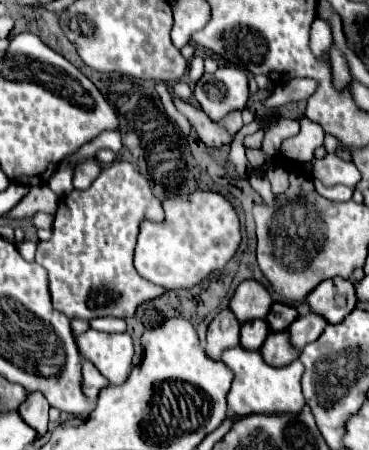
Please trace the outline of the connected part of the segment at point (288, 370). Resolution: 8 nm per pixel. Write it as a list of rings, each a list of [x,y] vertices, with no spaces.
[[[233,347],[223,351],[221,361],[233,371],[233,385],[227,395],[227,405],[237,417],[253,415],[253,413],[301,413],[305,407],[305,399],[301,393],[301,375],[303,363],[293,361],[285,367],[271,367],[261,359],[259,351],[245,351],[241,347]]]

